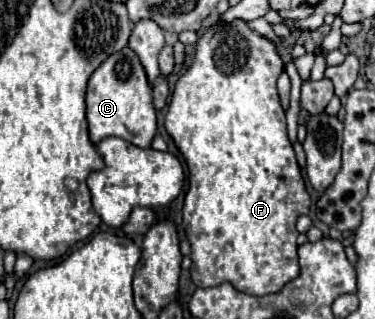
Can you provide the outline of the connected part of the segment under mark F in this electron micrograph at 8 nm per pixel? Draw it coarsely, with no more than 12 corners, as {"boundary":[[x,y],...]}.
{"boundary":[[242,19],[214,23],[164,125],[196,287],[278,293],[312,201]]}

